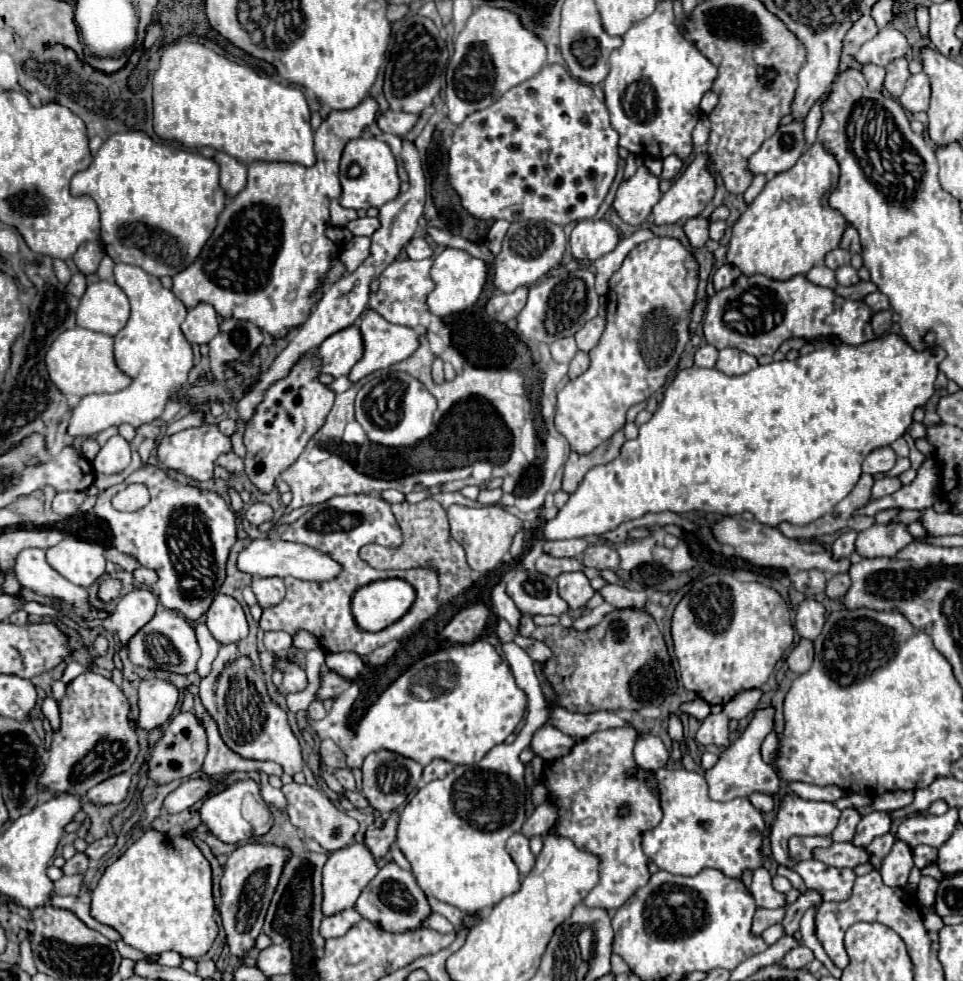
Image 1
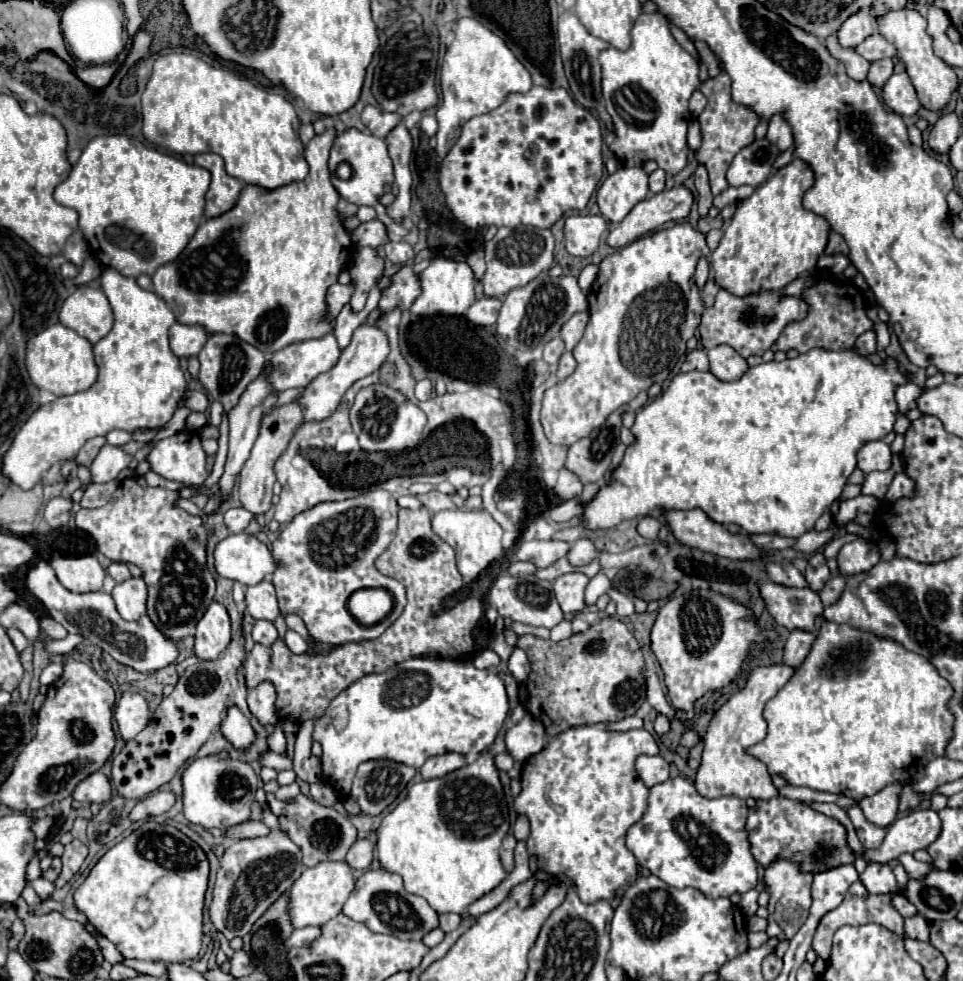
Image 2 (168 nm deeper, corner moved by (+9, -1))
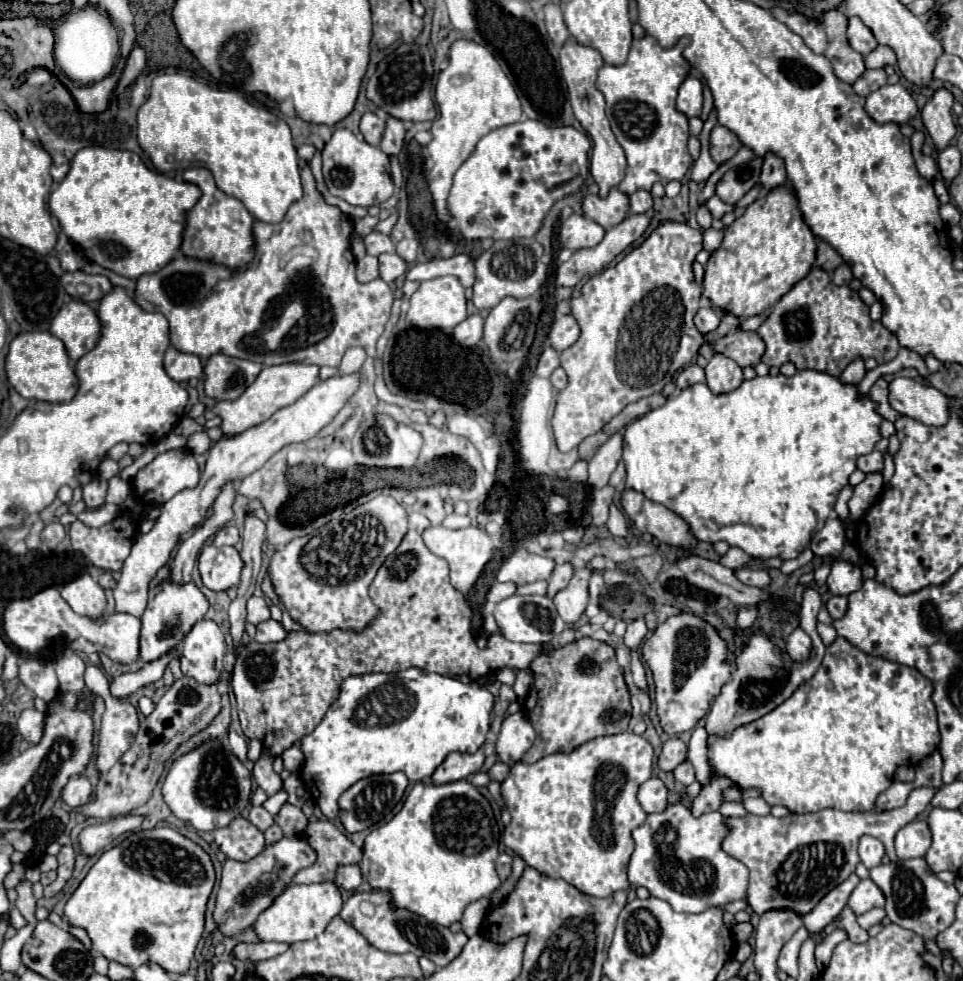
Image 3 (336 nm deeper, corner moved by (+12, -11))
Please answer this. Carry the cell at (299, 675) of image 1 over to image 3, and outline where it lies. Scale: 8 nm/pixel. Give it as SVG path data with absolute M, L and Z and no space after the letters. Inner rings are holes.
M409 529L401 545L393 555L385 559L381 569L377 571L373 583L369 585L369 595L379 609L379 615L365 625L363 631L341 631L333 629L329 633L311 633L311 631L289 631L283 641L277 643L257 643L249 641L237 651L235 667L233 667L233 691L237 697L239 721L241 729L249 739L259 739L263 743L263 753L255 761L253 779L257 785L267 793L275 795L283 789L281 777L273 771L275 755L281 755L285 749L295 745L301 737L309 735L317 723L325 717L325 711L339 695L339 685L349 675L363 675L363 673L397 673L409 667L419 667L423 671L439 673L453 677L461 683L473 683L489 673L499 669L525 669L529 663L541 653L541 645L529 643L513 643L507 641L501 633L491 635L485 649L479 649L473 641L471 633L471 607L465 601L463 593L457 591L449 581L449 565L445 559L433 555L421 535L415 529Z

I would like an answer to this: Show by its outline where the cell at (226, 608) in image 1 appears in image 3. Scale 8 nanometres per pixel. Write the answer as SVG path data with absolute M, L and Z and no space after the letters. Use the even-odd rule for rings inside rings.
M209 619L197 621L183 643L183 675L205 685L219 683L225 669L225 651L227 645L219 625Z

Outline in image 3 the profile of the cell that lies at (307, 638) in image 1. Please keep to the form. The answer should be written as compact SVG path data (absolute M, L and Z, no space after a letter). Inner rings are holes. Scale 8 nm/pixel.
M253 595L249 601L247 601L247 621L253 623L253 625L259 625L263 621L267 621L271 615L269 615L269 605L265 601L265 597L261 595Z

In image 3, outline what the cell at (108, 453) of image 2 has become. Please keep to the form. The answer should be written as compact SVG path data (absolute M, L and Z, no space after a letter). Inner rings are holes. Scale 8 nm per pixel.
M95 477L83 487L83 501L91 511L97 511L99 507L103 507L105 495L107 495L107 481L101 477Z

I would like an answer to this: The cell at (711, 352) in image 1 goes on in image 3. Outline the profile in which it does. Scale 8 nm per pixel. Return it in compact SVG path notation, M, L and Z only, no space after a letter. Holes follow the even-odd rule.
M693 363L693 365L685 367L685 369L679 373L675 385L677 385L677 389L685 389L685 387L695 385L695 383L705 383L705 371L703 371L699 365Z

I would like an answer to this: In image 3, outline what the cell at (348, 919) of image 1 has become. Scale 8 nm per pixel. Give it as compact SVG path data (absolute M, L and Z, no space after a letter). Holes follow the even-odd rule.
M237 943L233 947L233 957L241 959L241 961L263 961L263 959L271 959L283 951L287 951L289 945L287 943Z

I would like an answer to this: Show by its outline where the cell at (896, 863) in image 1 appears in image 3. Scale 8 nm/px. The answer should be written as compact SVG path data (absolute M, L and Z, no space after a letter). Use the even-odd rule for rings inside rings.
M863 879L855 887L855 891L851 893L847 905L851 907L851 911L855 915L863 915L863 913L867 913L873 907L883 907L885 905L885 897L883 897L881 889L871 879Z

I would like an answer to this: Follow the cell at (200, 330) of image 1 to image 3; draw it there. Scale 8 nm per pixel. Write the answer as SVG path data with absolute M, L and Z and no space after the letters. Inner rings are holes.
M169 347L165 353L165 371L173 381L183 383L183 381L189 381L193 377L201 377L203 363L197 355L181 353L175 347Z

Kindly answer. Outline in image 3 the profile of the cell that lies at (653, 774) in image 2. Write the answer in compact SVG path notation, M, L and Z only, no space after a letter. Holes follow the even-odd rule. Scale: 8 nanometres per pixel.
M657 777L647 779L639 789L639 803L645 809L645 813L665 811L669 803L667 803L667 787L663 785L663 781Z

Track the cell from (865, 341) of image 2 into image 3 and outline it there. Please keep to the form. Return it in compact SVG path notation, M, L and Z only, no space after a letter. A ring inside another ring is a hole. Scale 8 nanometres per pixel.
M855 359L843 373L841 373L841 383L853 383L857 385L861 379L865 377L865 365L863 365L863 359Z

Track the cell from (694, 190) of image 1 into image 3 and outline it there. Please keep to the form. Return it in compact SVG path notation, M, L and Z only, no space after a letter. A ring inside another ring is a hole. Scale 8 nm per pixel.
M627 215L621 223L605 233L599 245L575 251L569 261L561 263L555 277L557 285L575 289L583 281L583 277L603 271L621 251L625 251L635 239L639 239L647 227L647 215Z

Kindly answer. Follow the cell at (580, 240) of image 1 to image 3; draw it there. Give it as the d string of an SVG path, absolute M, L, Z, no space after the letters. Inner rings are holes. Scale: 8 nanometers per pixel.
M573 213L561 225L559 241L563 247L577 251L577 249L585 249L585 247L595 247L597 243L601 243L603 235L605 235L605 229L601 225L597 225L593 219Z

